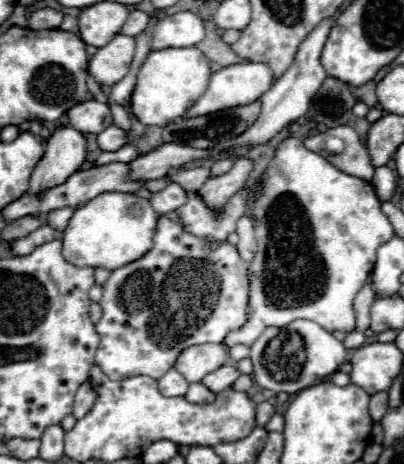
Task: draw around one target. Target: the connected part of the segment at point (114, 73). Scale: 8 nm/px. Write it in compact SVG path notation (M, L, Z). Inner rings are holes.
M116 35L108 45L100 47L90 61L90 75L102 85L118 83L130 69L134 57L134 37Z

